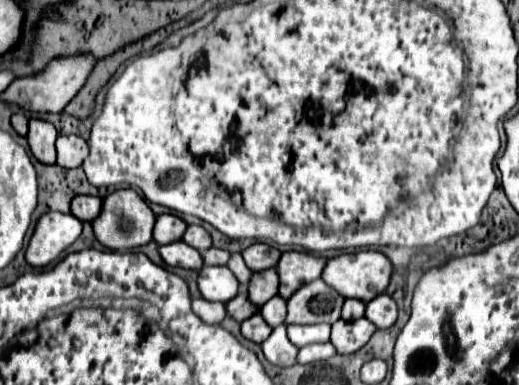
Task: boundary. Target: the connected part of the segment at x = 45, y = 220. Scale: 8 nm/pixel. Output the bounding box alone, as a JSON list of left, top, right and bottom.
[25,211,81,267]

